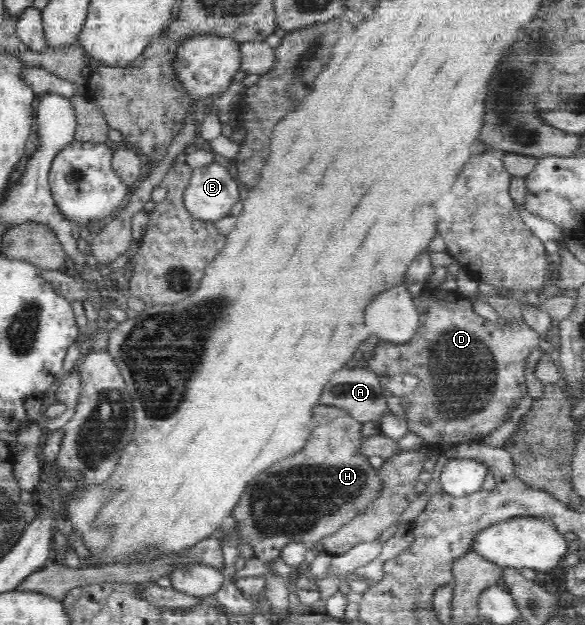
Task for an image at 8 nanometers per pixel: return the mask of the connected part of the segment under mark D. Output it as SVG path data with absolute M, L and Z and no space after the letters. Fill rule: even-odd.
M436 288L422 299L414 296L415 309L419 314L419 327L414 338L404 344L380 340L367 355L367 369L378 375L381 380L381 390L386 398L388 411L394 416L403 412L404 417L408 419L410 433L420 436L424 445L440 447L442 450L444 446L452 447L479 441L510 421L507 413L511 409L514 410L520 399L527 394L524 379L526 360L538 345L543 344L542 337L524 320L502 326L476 313L462 313L462 309L458 309L458 301L442 301L442 297L450 297L451 292L452 289ZM405 374L416 375L419 382L409 395L404 396L410 406L403 409L399 405L403 398L391 394L385 383L399 379Z

